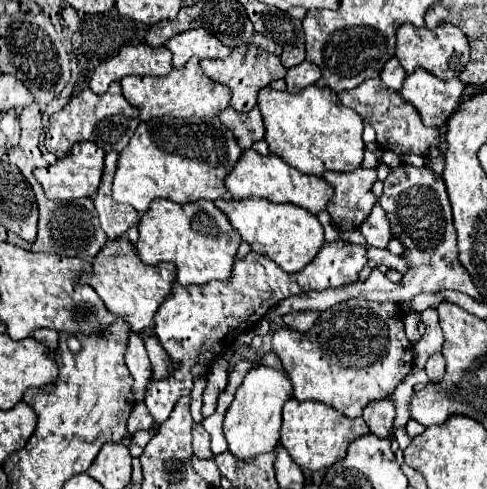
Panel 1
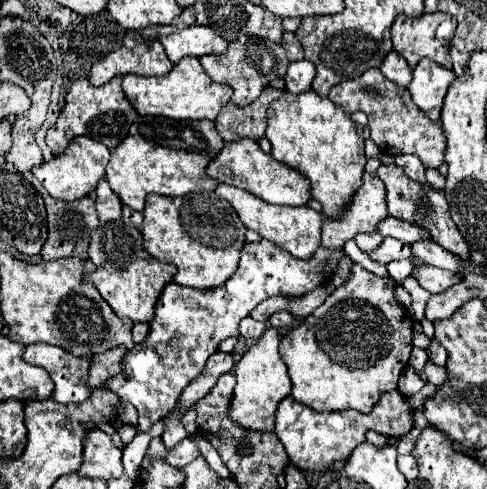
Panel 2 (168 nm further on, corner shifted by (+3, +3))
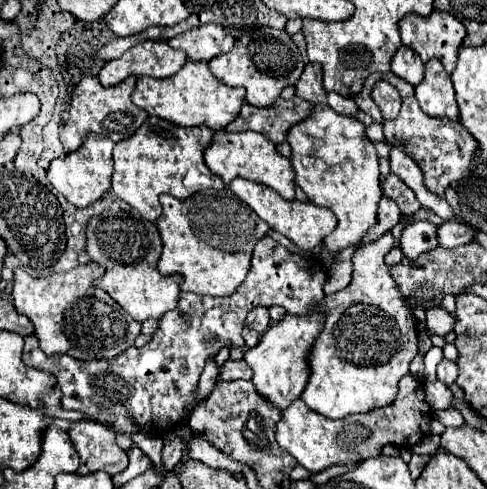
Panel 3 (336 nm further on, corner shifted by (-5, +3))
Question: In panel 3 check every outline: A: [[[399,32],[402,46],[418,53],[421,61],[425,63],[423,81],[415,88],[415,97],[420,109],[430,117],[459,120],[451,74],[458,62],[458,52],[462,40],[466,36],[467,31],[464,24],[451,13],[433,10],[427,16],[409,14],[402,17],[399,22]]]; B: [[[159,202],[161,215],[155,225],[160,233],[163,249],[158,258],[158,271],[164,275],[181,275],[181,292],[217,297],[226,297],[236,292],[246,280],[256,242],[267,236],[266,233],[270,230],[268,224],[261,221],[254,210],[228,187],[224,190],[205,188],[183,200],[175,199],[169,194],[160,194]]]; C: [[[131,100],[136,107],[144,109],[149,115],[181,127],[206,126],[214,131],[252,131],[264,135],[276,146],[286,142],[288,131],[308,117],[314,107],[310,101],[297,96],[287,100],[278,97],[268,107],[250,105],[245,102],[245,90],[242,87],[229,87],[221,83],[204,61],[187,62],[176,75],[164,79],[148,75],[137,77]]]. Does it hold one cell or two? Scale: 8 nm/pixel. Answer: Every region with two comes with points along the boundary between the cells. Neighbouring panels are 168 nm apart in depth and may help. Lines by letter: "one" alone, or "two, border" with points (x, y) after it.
A: two, border (425, 63), (430, 58), (436, 58), (450, 74)
B: one
C: two, border (245, 102), (235, 116), (225, 129)

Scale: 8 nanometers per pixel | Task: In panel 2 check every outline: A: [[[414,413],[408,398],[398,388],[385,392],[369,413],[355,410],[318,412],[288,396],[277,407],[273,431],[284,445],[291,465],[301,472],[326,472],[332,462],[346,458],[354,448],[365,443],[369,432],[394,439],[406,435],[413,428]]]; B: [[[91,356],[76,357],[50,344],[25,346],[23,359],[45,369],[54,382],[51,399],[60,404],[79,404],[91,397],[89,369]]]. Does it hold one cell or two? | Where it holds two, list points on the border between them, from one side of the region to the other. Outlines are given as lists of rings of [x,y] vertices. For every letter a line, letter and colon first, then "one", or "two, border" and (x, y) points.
A: one
B: one

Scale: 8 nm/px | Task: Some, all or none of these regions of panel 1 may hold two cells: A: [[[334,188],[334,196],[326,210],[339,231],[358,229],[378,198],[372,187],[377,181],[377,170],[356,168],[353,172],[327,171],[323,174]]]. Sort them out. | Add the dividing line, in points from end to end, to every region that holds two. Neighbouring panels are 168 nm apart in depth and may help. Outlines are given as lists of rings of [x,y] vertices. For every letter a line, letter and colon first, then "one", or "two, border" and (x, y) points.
A: one

